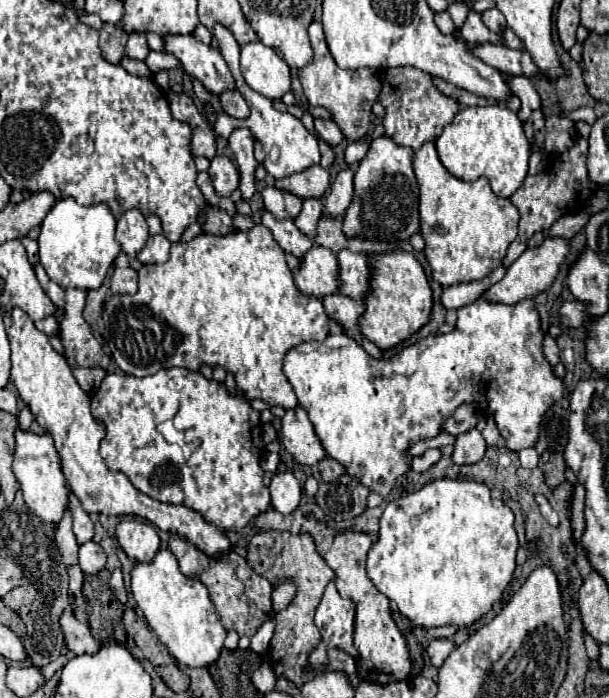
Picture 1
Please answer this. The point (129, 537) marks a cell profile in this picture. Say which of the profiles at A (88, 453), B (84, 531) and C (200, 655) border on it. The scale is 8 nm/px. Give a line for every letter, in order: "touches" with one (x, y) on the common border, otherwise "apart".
A: touches (146, 522)
B: apart
C: touches (151, 559)

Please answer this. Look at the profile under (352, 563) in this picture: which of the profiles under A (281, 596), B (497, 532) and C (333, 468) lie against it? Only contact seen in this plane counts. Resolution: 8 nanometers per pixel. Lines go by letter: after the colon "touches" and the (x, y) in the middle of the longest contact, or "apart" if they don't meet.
A: apart
B: touches (371, 579)
C: apart

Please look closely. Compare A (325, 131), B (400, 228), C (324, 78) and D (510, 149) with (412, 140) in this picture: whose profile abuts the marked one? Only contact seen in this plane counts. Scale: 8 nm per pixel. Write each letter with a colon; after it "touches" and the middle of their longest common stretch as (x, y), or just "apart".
A: apart
B: touches (397, 143)
C: touches (381, 85)
D: touches (447, 125)

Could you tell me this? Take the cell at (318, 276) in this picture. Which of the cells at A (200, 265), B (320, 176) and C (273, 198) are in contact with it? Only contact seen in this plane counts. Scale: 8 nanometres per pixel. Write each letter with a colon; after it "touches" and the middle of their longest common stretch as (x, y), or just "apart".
A: touches (306, 294)
B: apart
C: apart

